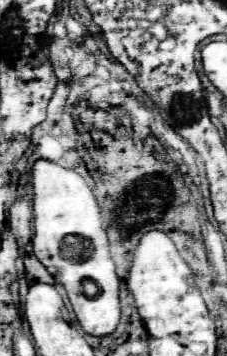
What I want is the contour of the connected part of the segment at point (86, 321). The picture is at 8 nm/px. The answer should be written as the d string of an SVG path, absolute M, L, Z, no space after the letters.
M37 160L31 170L33 178L33 254L37 260L49 270L49 274L63 284L67 290L69 302L77 314L77 320L81 328L91 336L107 336L111 334L119 324L119 278L115 274L115 264L109 254L109 242L105 232L105 222L101 218L101 210L97 206L97 200L77 172L63 168L49 160Z

